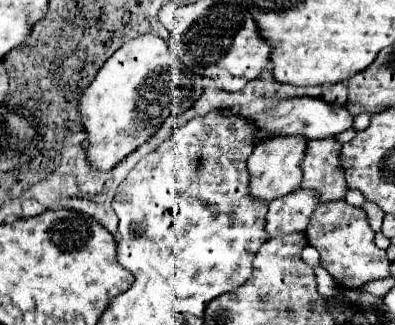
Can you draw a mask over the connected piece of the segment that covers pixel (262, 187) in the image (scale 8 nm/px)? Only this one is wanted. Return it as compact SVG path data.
M269 137L257 143L247 159L247 169L251 175L249 181L251 197L269 203L271 199L285 197L287 193L295 191L301 183L301 161L305 157L305 147L307 147L307 139L303 137Z

